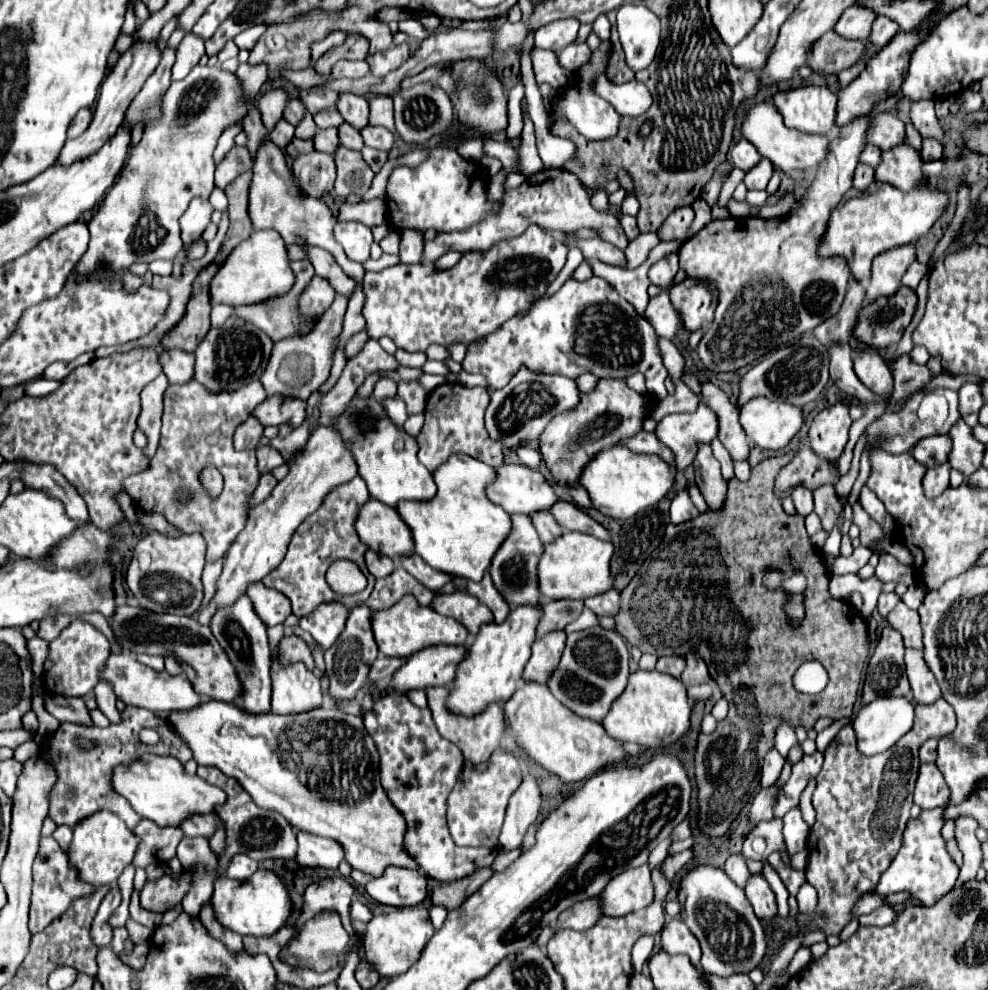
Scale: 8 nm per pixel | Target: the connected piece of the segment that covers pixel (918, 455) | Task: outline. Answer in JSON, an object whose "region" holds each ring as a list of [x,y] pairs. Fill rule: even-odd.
{"region":[[[932,435],[922,439],[922,443],[914,447],[912,455],[926,467],[936,467],[946,463],[950,455],[950,435]]]}

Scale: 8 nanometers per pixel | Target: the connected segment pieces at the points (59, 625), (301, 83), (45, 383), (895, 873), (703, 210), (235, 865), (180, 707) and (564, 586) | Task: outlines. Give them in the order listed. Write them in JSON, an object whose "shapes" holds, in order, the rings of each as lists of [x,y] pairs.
{"shapes":[[[[56,615],[54,619],[44,619],[40,623],[40,631],[38,631],[38,637],[44,639],[46,643],[50,643],[52,639],[56,639],[60,635],[60,631],[70,623],[72,619],[66,619],[64,615]]],[[[312,51],[310,65],[306,69],[291,71],[283,70],[281,75],[284,79],[295,85],[297,88],[308,89],[310,87],[325,85],[332,81],[331,75],[321,75],[318,74],[314,69],[312,63]]],[[[37,378],[27,382],[25,386],[27,395],[44,396],[58,389],[60,386],[60,381]]],[[[942,807],[938,811],[922,811],[918,819],[910,819],[904,831],[902,847],[894,859],[894,863],[880,875],[880,881],[874,889],[878,895],[890,895],[898,891],[908,891],[914,899],[918,899],[922,905],[934,905],[938,903],[946,893],[954,889],[958,867],[952,863],[946,843],[940,835],[944,821],[942,821]]],[[[702,197],[692,205],[692,209],[694,209],[694,213],[696,213],[696,219],[694,219],[694,223],[690,225],[686,239],[690,239],[692,235],[696,235],[704,225],[708,225],[708,223],[712,221],[712,217],[710,217],[710,207],[706,205],[706,201],[704,201]]],[[[234,855],[228,871],[226,871],[226,877],[230,879],[248,879],[254,871],[258,871],[258,861],[250,859],[248,855]]],[[[112,653],[106,659],[106,665],[100,671],[98,679],[112,685],[116,699],[124,701],[126,705],[144,707],[154,713],[156,711],[184,711],[184,709],[196,707],[196,703],[200,703],[200,695],[194,693],[194,689],[190,687],[188,679],[184,675],[172,677],[166,671],[158,673],[158,671],[142,665],[134,655],[126,655],[126,653],[118,653],[118,655]]],[[[564,531],[552,543],[544,543],[538,561],[538,589],[546,599],[588,599],[612,587],[610,557],[614,547],[610,541],[600,541],[586,533]]]]}

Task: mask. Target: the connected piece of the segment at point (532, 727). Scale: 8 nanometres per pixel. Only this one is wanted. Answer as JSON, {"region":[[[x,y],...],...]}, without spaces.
{"region":[[[526,681],[524,687],[504,703],[504,719],[516,737],[516,745],[546,771],[558,775],[564,783],[584,781],[606,763],[616,763],[624,757],[622,743],[610,739],[602,731],[600,723],[574,715],[570,709],[562,707],[554,695],[550,695],[548,687],[536,681]]]}

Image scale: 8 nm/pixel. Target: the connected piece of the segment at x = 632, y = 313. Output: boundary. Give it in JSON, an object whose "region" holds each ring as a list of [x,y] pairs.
{"region":[[[568,279],[552,297],[538,299],[526,317],[512,317],[498,331],[486,335],[482,343],[472,343],[462,369],[482,373],[490,389],[508,385],[520,367],[528,367],[534,373],[566,375],[570,379],[586,371],[600,379],[624,379],[640,371],[646,375],[648,391],[654,391],[656,399],[664,399],[668,395],[664,387],[668,371],[662,365],[656,339],[654,327],[604,279]]]}

